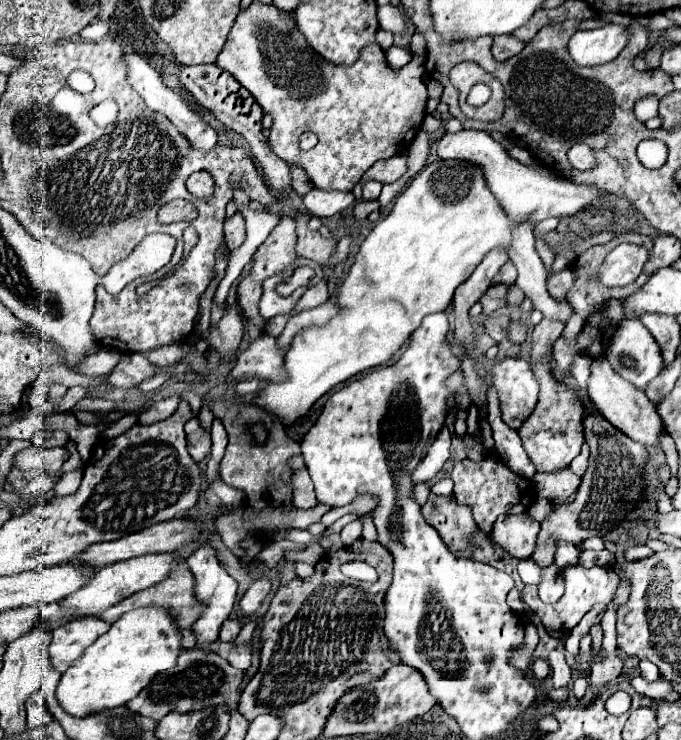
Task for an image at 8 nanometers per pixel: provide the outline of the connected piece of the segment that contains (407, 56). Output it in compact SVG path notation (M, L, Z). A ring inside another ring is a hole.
M392 46L390 50L386 50L386 62L392 68L402 68L404 64L408 64L412 60L412 54L406 48L400 46Z

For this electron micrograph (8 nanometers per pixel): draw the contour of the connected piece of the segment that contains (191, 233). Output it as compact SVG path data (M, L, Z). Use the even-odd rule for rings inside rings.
M188 226L184 230L184 258L190 254L190 250L194 248L194 244L198 242L198 239L198 234L196 234L196 230L192 226Z

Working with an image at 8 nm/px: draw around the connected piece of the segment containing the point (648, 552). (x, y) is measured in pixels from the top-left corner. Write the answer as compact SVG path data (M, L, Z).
M632 546L624 554L626 554L628 560L641 560L654 554L654 551L648 546Z

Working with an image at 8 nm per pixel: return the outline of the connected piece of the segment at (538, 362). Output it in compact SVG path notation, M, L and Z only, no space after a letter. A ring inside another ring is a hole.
M544 318L532 332L532 340L534 340L532 370L534 370L536 380L540 384L540 398L538 398L538 404L536 404L534 412L530 414L530 418L518 430L522 444L524 444L524 450L530 456L530 460L534 462L536 470L538 472L552 472L552 474L568 468L570 462L580 454L580 448L584 444L584 436L582 436L584 404L576 396L574 390L570 390L568 386L564 386L552 378L550 364L548 364L550 348L558 340L562 330L564 330L564 324L560 324L558 320Z

